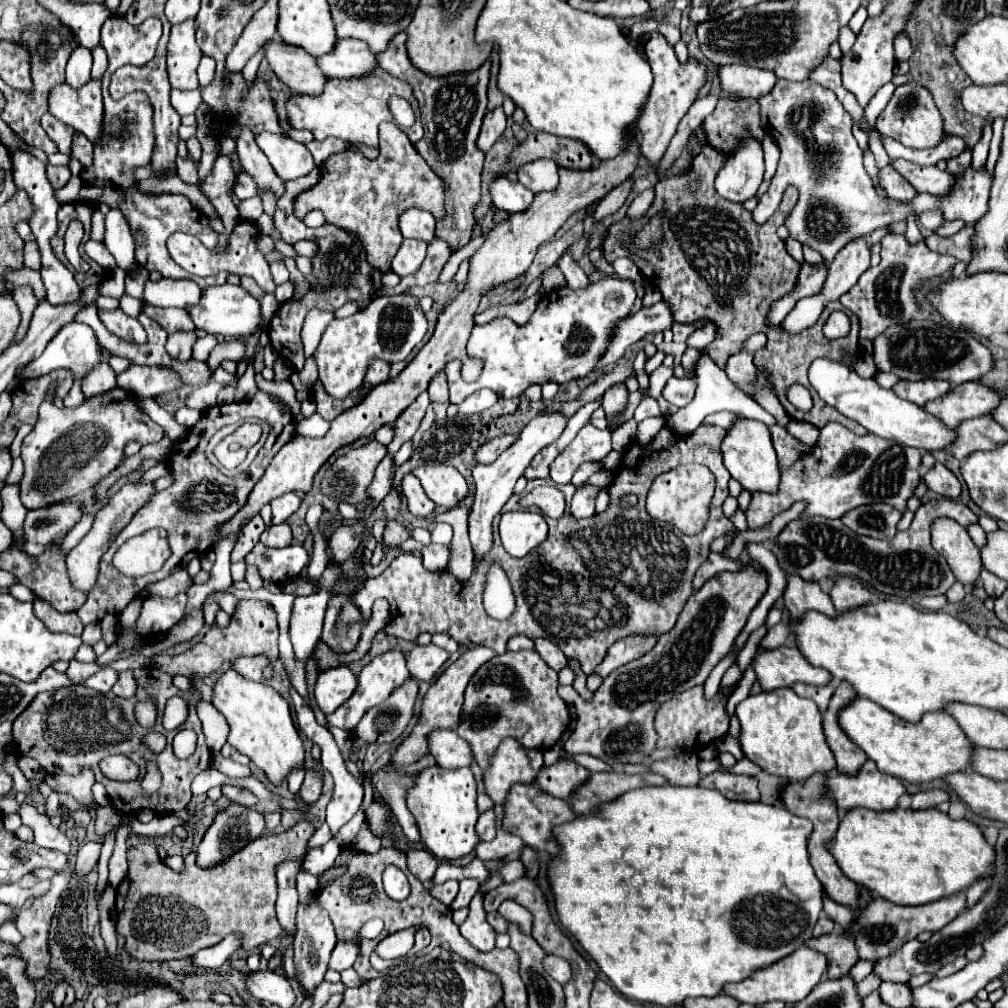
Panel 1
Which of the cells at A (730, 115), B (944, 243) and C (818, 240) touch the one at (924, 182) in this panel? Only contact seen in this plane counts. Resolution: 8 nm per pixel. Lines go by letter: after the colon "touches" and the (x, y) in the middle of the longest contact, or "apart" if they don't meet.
A: apart
B: apart
C: touches (938, 193)

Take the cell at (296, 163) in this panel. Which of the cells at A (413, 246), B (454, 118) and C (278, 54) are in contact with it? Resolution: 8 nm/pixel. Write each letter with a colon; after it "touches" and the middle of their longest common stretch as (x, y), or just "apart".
A: apart
B: apart
C: apart

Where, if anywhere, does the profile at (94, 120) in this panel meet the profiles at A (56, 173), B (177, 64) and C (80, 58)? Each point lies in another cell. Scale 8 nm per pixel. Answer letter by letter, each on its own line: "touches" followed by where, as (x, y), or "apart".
A: apart
B: apart
C: touches (77, 86)

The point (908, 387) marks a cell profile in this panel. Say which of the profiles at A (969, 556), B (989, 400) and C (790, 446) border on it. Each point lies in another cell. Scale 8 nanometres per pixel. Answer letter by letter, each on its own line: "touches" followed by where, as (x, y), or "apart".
A: apart
B: touches (938, 396)
C: apart

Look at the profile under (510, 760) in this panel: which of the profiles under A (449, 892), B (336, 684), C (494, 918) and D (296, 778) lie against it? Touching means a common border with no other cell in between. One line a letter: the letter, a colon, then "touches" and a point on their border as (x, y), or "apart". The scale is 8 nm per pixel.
A: apart
B: apart
C: apart
D: apart

